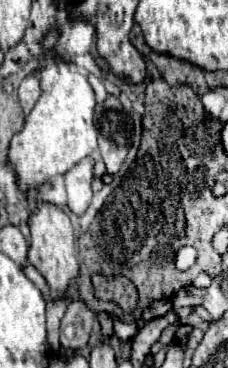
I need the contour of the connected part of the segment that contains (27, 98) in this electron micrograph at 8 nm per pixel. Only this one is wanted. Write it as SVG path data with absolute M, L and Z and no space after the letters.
M28 75L20 87L18 87L18 97L20 97L20 105L24 109L24 115L28 115L32 111L32 107L36 105L38 97L40 97L40 81L38 75Z

